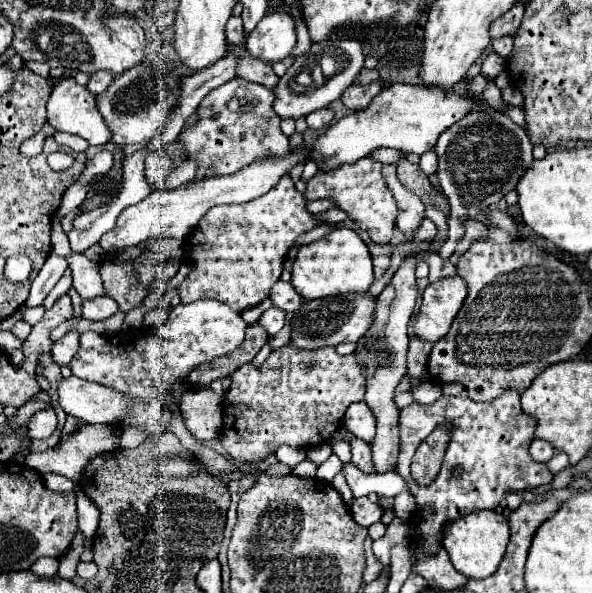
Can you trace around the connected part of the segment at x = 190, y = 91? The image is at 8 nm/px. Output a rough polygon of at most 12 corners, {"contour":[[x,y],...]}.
{"contour":[[221,58],[181,78],[179,108],[153,142],[157,150],[175,142],[183,122],[207,92],[235,76],[237,58]]}

